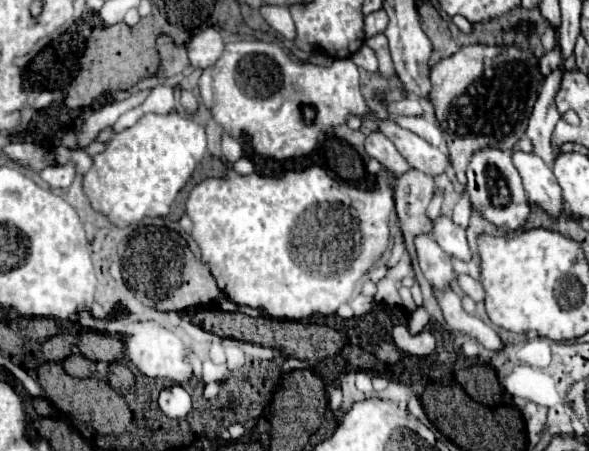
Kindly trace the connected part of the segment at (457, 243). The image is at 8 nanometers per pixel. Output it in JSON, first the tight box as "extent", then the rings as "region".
{"extent":[433,216,471,262],"region":[[[441,216],[433,222],[433,238],[435,242],[449,254],[455,256],[463,262],[471,260],[471,248],[467,244],[467,236],[465,230],[461,226],[457,226],[453,220],[449,220],[447,216]]]}

